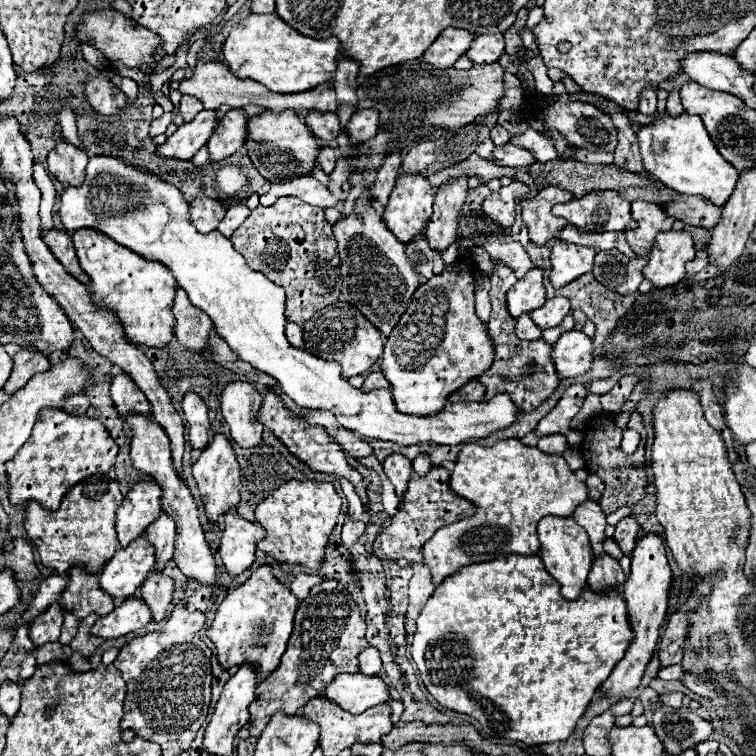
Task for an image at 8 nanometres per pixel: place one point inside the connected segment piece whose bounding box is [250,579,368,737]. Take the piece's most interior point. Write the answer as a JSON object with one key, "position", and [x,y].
{"position":[328,634]}

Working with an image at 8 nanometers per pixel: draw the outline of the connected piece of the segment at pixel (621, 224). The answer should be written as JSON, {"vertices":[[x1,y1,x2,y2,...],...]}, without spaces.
{"vertices":[[590,191,580,199,558,203,554,215,564,217,568,223,582,231,624,231,636,227,630,203,618,191]]}

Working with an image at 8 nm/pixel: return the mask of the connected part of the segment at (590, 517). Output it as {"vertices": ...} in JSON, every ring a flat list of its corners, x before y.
{"vertices":[[586,499,584,503,580,503,572,515,588,533,590,537,590,545,594,555,604,553,602,549,602,541,604,541,604,527,606,527,606,515,604,511,600,511,598,501,594,499]]}

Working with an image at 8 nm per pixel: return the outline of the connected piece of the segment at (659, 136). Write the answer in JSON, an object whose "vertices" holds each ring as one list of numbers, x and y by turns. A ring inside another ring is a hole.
{"vertices":[[656,113,654,121,650,125,642,125,636,137,644,169,666,187,686,195,702,195,718,207,722,207,732,195,732,189,738,181,738,171,716,151,716,145,712,143,698,115,684,113,674,117]]}

